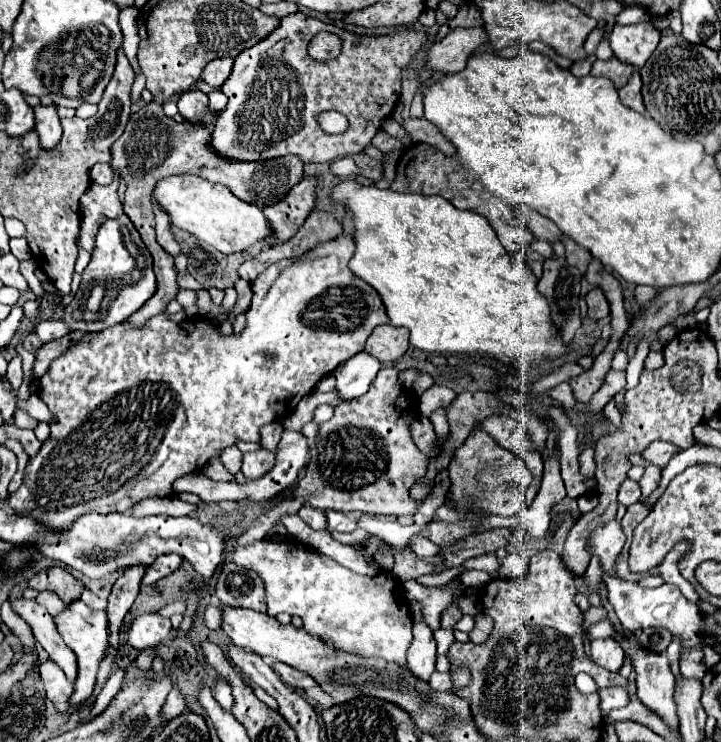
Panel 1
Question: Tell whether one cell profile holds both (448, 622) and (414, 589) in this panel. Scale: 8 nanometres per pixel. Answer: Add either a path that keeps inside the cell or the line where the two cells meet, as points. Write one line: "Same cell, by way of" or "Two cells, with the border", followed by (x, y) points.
Two cells, with the border (440, 627), (441, 612), (445, 611), (452, 604), (452, 601), (455, 600)

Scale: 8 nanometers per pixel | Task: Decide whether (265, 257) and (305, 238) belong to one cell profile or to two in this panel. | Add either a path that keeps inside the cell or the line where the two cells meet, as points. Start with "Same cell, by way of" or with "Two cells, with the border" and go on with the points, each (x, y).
Same cell, by way of (285, 248)

